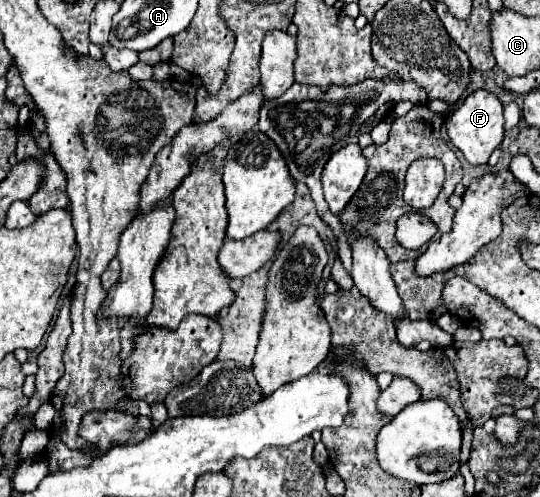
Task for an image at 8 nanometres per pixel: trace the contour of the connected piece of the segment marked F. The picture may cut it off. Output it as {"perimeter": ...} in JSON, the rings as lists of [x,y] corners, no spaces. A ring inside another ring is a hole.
{"perimeter":[[[478,89],[476,93],[468,95],[462,105],[454,111],[454,115],[446,121],[446,131],[450,141],[464,153],[464,157],[472,165],[484,165],[488,163],[494,149],[500,147],[504,141],[504,115],[502,115],[502,103],[496,95],[492,95],[486,89]]]}

